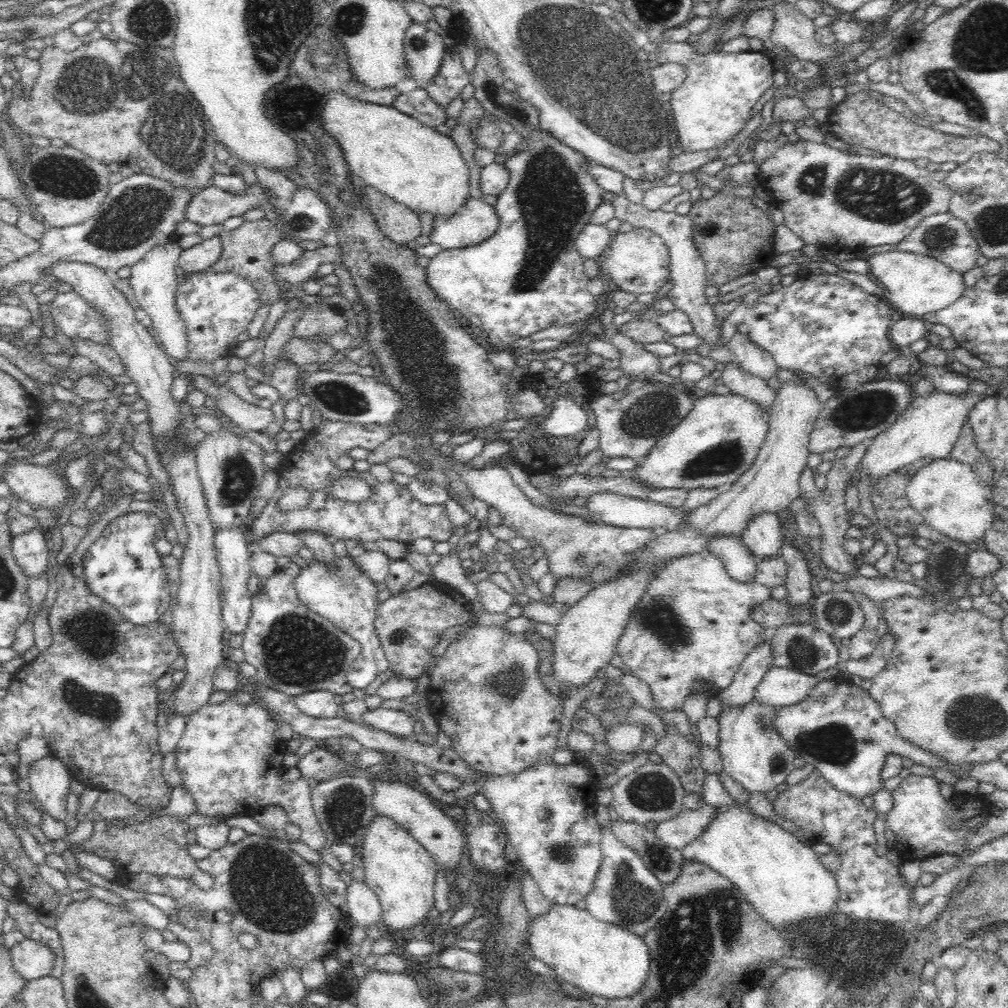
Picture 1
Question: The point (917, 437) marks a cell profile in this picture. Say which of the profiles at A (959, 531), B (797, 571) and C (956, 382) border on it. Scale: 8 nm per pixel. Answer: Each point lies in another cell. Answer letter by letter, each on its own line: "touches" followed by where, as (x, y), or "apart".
A: touches (939, 458)
B: apart
C: touches (951, 393)

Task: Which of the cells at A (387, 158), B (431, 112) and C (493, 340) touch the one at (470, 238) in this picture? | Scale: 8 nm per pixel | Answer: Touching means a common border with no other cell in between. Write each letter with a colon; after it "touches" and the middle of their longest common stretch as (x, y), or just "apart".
A: touches (457, 214)
B: apart
C: touches (481, 241)

